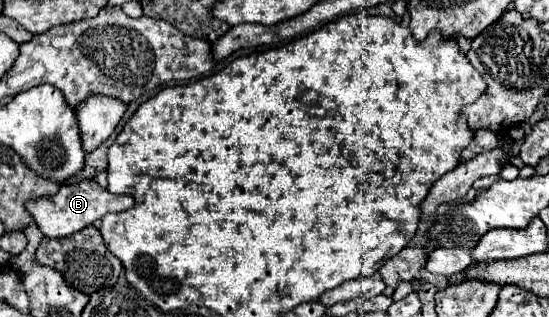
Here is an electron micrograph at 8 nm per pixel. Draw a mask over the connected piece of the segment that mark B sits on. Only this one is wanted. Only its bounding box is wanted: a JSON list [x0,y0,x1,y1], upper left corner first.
[27,178,133,238]

